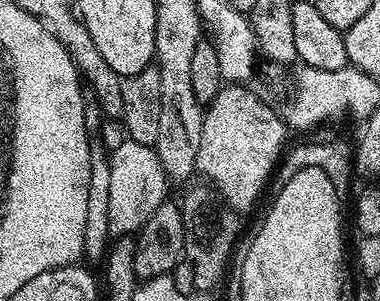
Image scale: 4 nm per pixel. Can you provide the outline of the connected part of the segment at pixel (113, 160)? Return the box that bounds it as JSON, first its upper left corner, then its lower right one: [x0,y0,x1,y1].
[108,140,171,235]

